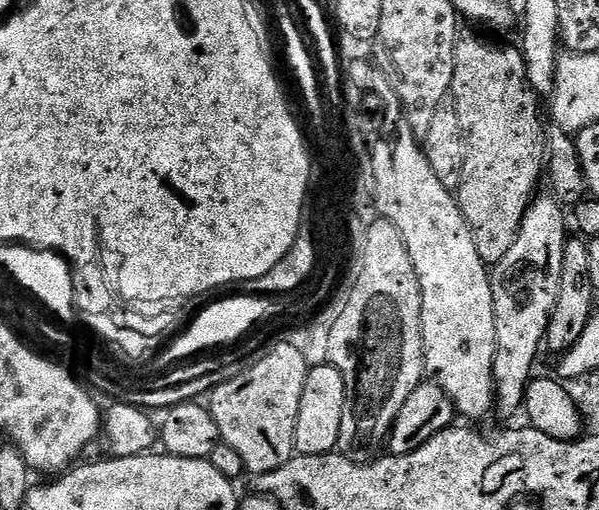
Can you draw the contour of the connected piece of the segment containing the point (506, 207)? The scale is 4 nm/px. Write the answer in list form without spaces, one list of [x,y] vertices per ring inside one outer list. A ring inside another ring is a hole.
[[[467,36],[460,37],[455,45],[449,98],[455,102],[457,116],[465,128],[464,171],[457,201],[473,232],[477,256],[493,268],[513,248],[519,223],[543,174],[547,134],[539,111],[541,98],[527,79],[522,49],[490,46]]]

